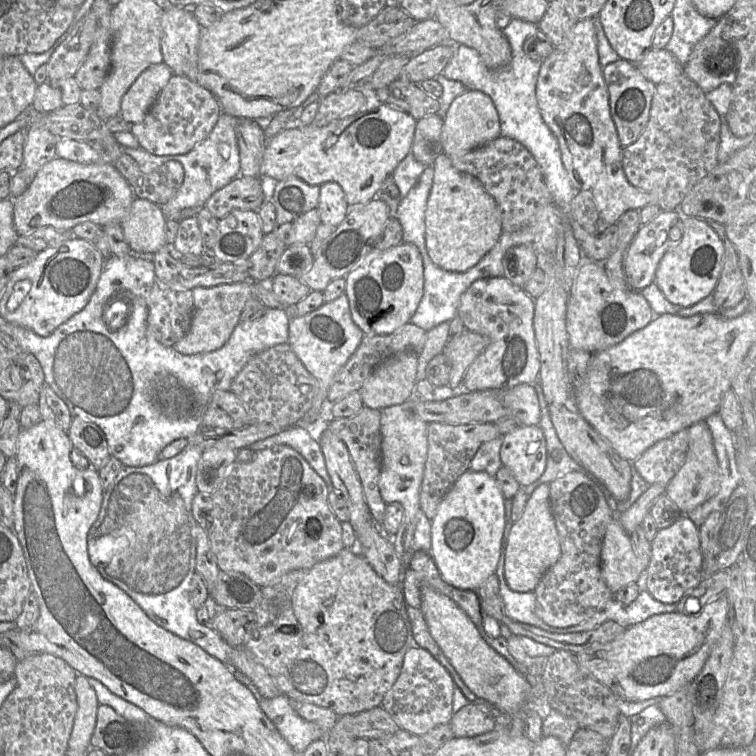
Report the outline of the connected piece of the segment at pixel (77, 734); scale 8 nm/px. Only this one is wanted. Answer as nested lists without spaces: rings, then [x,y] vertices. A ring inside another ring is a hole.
[[[77,675],[74,690],[78,708],[68,742],[68,750],[87,752],[90,748],[94,748],[91,746],[91,737],[96,725],[97,708],[100,704],[95,691],[83,675]]]

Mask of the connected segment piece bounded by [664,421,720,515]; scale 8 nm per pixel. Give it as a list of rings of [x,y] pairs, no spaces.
[[[705,421],[698,422],[687,429],[689,446],[685,462],[666,485],[664,494],[680,509],[683,515],[695,510],[698,506],[711,499],[719,489],[720,470],[713,438]]]

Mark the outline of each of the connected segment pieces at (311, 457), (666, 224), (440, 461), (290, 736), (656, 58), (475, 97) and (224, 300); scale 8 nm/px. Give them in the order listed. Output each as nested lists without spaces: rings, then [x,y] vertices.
[[[303,426],[289,427],[275,435],[252,443],[249,448],[254,452],[278,445],[286,445],[299,452],[325,481],[328,491],[337,492],[328,474],[325,458],[319,441],[315,437],[317,432],[307,430]]]
[[[661,211],[650,222],[640,226],[624,257],[626,282],[631,290],[640,292],[654,283],[655,273],[662,257],[668,250],[675,248],[683,236],[681,217],[688,216],[675,211]]]
[[[433,422],[427,424],[428,453],[419,489],[420,508],[430,521],[438,506],[458,478],[469,470],[471,460],[479,447],[497,437],[502,437],[497,423],[449,425]]]
[[[284,695],[262,699],[259,706],[274,724],[281,736],[298,753],[302,753],[312,742],[324,739],[324,732],[314,723],[301,718]]]
[[[648,49],[637,63],[642,76],[654,84],[672,82],[683,74],[683,66],[666,49]]]
[[[467,90],[450,105],[441,131],[441,144],[450,157],[460,157],[501,136],[499,114],[492,99],[483,92]]]
[[[251,282],[222,284],[214,287],[192,289],[194,313],[188,333],[174,345],[174,349],[184,355],[208,353],[221,348],[230,338],[233,330],[241,322],[240,315],[247,301],[253,296]]]

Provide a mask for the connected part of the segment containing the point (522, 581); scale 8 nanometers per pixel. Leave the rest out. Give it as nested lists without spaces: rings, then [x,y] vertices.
[[[540,484],[529,495],[522,515],[511,526],[507,537],[503,536],[503,545],[504,578],[509,588],[515,592],[533,592],[542,576],[557,562],[561,554],[548,484]]]

